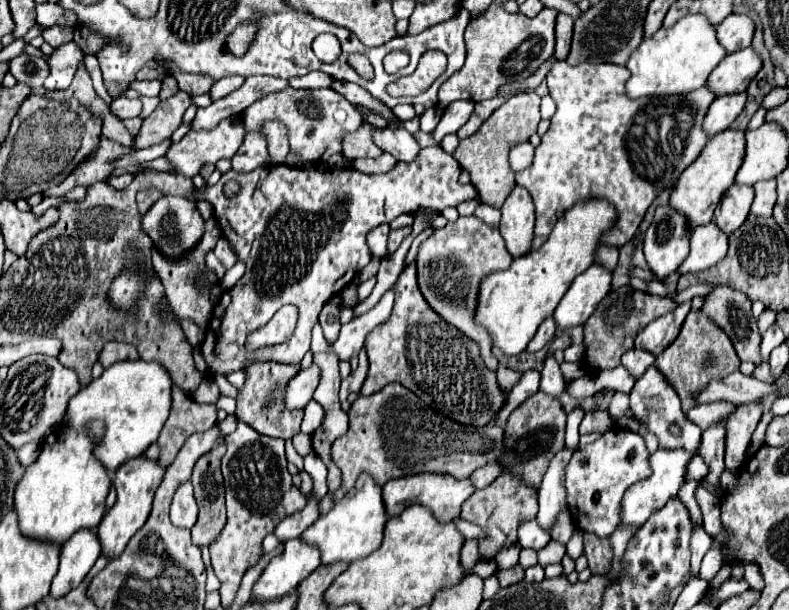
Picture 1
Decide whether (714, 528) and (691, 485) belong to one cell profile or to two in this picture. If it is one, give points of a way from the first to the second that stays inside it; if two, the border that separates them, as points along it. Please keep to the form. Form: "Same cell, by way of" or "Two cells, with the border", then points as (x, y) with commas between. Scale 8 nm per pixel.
Two cells, with the border (700, 482), (698, 489), (696, 490), (696, 498), (702, 510), (702, 516), (704, 516), (703, 526)

